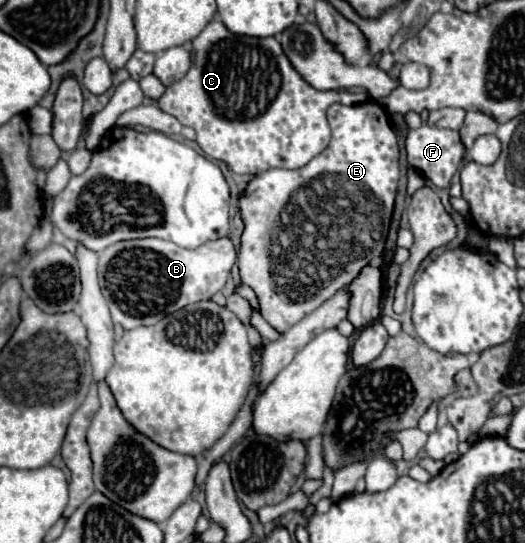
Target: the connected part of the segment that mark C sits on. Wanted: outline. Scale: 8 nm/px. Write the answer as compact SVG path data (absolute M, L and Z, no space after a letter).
M213 19L193 39L193 65L189 73L167 87L157 105L177 117L181 125L193 127L197 133L197 145L213 159L225 161L235 173L257 175L273 167L299 169L319 155L331 141L329 123L325 111L333 103L355 105L369 101L369 93L347 91L319 91L313 89L289 63L279 41L275 37L243 37L231 33L219 19Z

